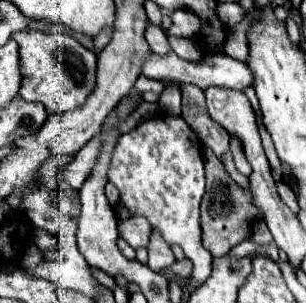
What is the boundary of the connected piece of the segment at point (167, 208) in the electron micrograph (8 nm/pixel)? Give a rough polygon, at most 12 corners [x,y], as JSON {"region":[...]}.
{"region":[[184,118],[120,136],[106,174],[202,284],[204,162]]}

